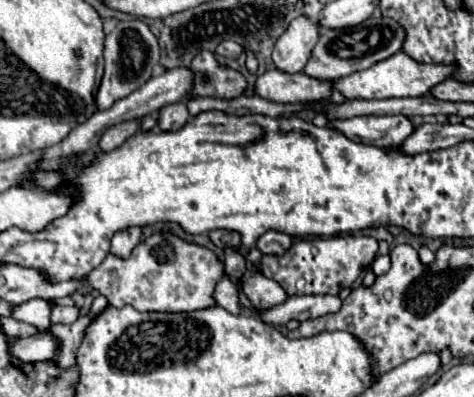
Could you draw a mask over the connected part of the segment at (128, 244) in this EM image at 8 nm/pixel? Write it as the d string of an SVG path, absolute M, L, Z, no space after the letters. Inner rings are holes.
M128 227L128 229L122 229L120 233L114 233L110 253L118 257L128 257L134 245L140 241L140 237L142 237L142 227Z

